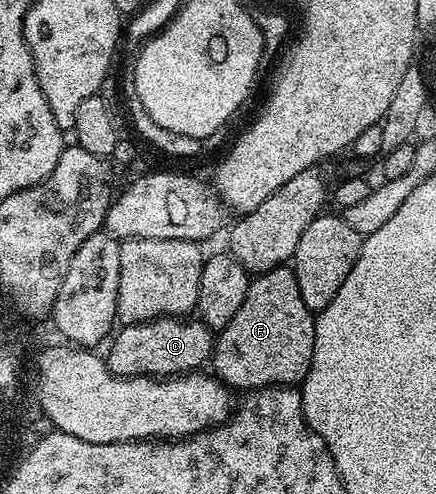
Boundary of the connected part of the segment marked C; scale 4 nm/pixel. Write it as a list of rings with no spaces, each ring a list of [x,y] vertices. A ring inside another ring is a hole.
[[[155,317],[152,321],[139,321],[136,325],[125,325],[115,330],[107,346],[106,360],[108,370],[119,377],[179,377],[199,370],[209,364],[214,348],[214,333],[199,319],[181,319],[179,317]]]

